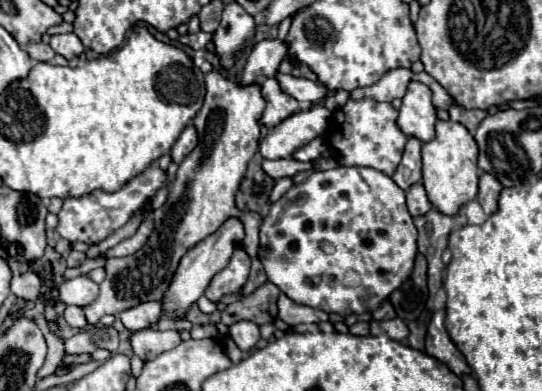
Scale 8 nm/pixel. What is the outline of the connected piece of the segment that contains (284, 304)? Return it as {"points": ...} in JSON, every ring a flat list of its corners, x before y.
{"points":[[286,295,278,297,278,317,288,323,290,327,298,325,298,323,320,323,329,320,329,314,312,307,304,307,294,303,292,299,288,299]]}

